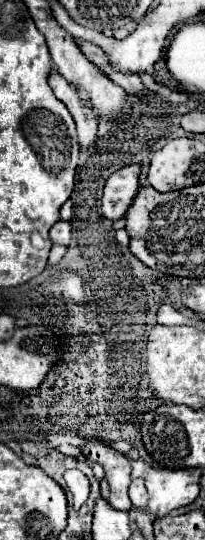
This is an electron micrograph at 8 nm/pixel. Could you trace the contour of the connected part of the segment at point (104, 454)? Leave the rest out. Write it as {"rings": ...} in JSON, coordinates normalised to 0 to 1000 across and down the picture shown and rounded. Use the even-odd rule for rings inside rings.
{"rings":[[[439,817],[400,828],[400,839],[449,850],[478,854],[507,872],[517,872],[517,887],[537,894],[537,924],[527,935],[576,943],[576,946],[634,946],[644,931],[624,924],[624,898],[634,898],[634,854],[615,850],[615,843],[537,831],[527,824],[488,820],[488,817]]]}

